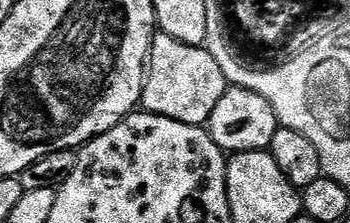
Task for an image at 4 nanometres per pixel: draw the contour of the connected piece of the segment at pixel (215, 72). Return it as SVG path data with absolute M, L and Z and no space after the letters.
M158 31L150 43L148 76L142 86L141 108L147 113L164 115L180 123L205 126L216 103L226 94L228 82L222 65L212 59L205 47L180 43L172 35Z

